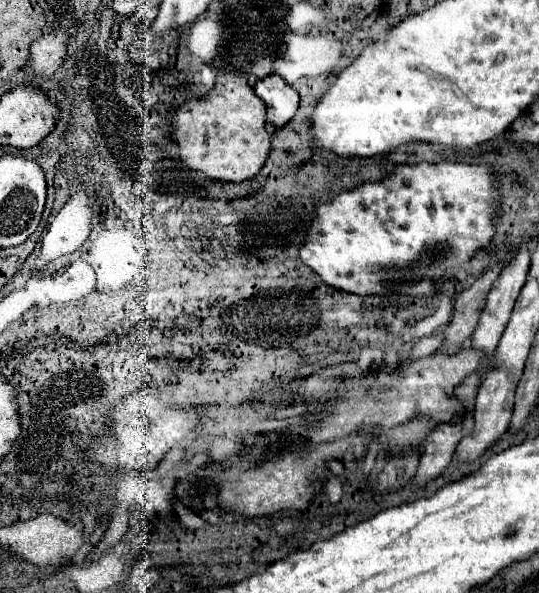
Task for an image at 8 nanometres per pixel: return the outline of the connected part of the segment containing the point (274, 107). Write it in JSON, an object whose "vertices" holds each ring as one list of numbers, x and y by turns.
{"vertices":[[279,75,259,79,255,85,255,93,265,101,267,121,273,127,283,127,299,107,299,93,293,91]]}

